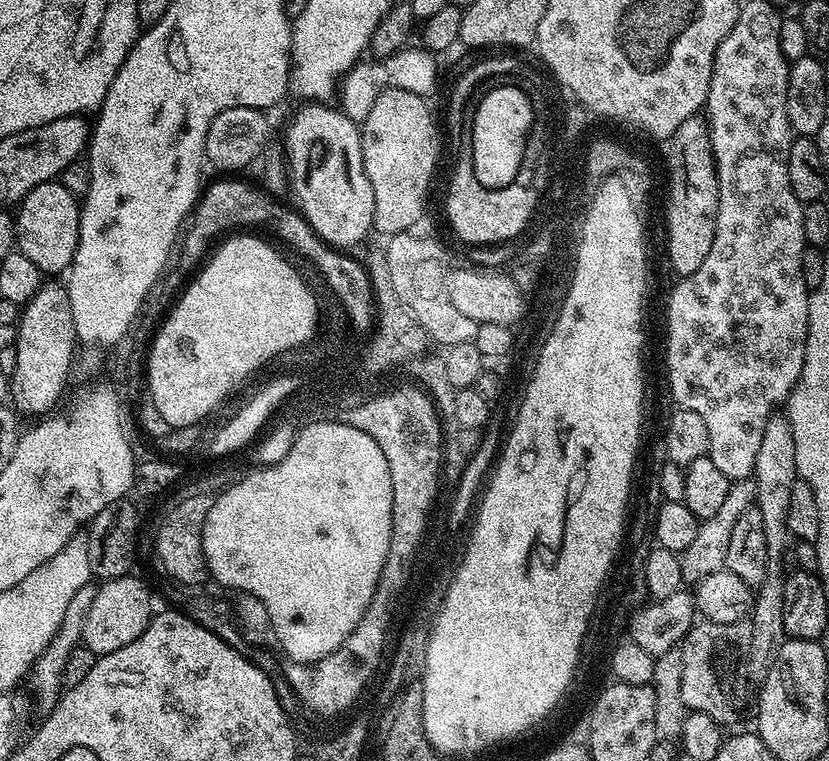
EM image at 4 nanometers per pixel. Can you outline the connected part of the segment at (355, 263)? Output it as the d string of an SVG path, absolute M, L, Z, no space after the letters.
M244 178L216 179L220 180L214 181L209 188L207 185L201 191L200 199L196 201L196 206L192 209L186 221L186 227L183 229L182 239L178 244L178 260L180 256L182 271L191 273L209 255L208 243L211 240L219 241L225 234L232 234L237 230L265 228L270 232L269 234L291 240L292 244L300 247L301 251L312 256L320 268L323 268L324 274L328 276L328 280L331 280L336 292L340 293L340 299L344 300L345 307L352 313L353 321L356 321L359 328L363 330L373 330L376 322L376 291L372 289L372 280L368 276L368 270L363 267L355 255L348 256L352 254L327 244L313 230L310 222L306 222L306 218L299 210L288 212L287 206L280 201L280 198L263 187L255 188L254 185L240 180Z

